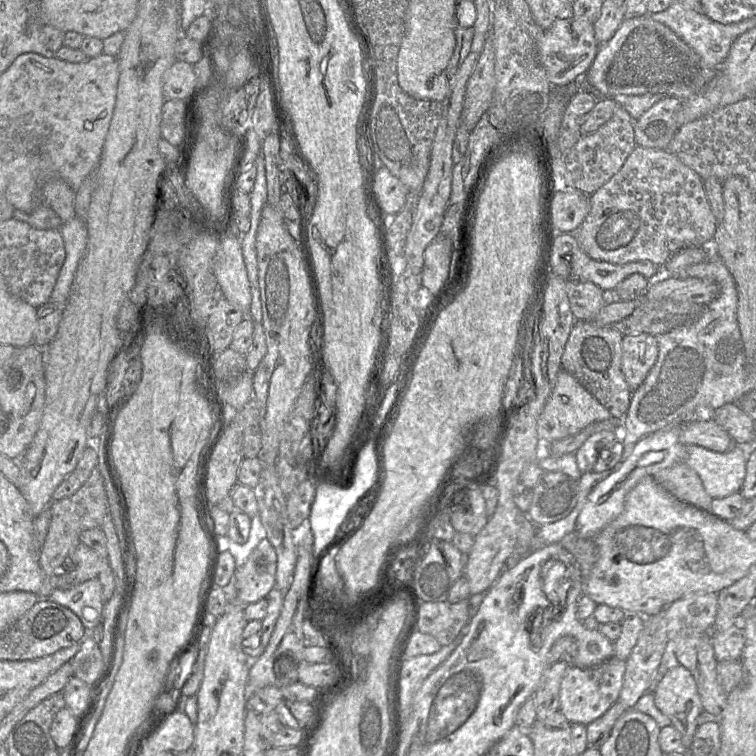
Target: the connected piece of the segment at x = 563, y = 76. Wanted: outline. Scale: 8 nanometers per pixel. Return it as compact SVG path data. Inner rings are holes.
M574 15L570 18L556 20L550 28L545 29L542 38L536 41L536 46L539 61L552 86L566 86L584 78L599 49L594 24Z

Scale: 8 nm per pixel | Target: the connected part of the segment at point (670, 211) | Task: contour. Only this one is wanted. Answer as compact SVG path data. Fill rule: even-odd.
M636 146L621 169L591 195L591 209L574 233L582 250L592 259L613 264L649 260L664 263L688 247L712 244L717 221L707 199L703 180L667 149Z

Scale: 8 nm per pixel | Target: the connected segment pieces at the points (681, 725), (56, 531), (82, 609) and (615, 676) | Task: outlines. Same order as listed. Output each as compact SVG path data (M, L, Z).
M681 665L670 668L663 675L652 694L657 708L670 719L671 725L680 732L684 746L691 751L694 733L698 726L697 719L704 711L697 685L691 672Z
M97 467L76 493L58 501L52 499L48 507L51 511L51 521L40 550L39 564L50 580L52 577L62 576L75 568L75 549L81 543L80 534L87 529L100 528L104 517L109 513L104 479Z
M92 578L70 588L56 588L48 598L39 599L49 599L70 609L73 613L75 613L78 616L78 618L81 620L82 624L88 631L92 631L100 623L102 619L102 611L105 605L104 599L102 597L102 585L98 578Z
M611 657L604 663L591 668L579 668L570 665L560 685L559 712L570 724L587 726L601 717L618 701L625 670L626 661L616 657Z

